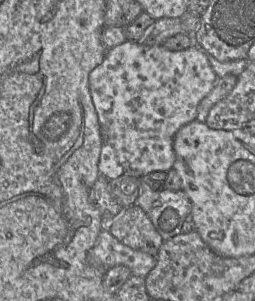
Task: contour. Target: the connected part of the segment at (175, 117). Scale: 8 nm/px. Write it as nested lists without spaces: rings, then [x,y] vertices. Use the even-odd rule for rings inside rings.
[[[126,40],[107,49],[102,63],[89,74],[90,94],[102,136],[99,173],[110,181],[123,174],[143,178],[154,171],[169,171],[175,162],[173,140],[176,132],[196,119],[200,101],[212,91],[217,78],[207,54],[196,45],[170,51],[163,45],[145,46]]]

